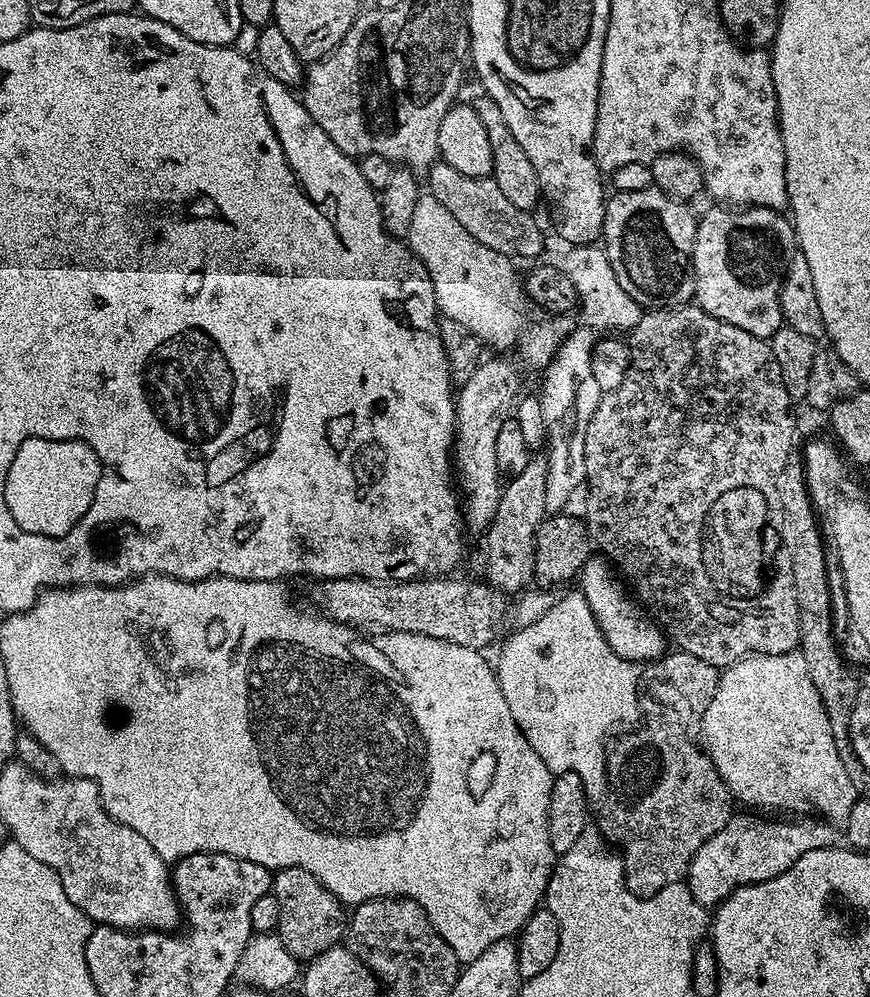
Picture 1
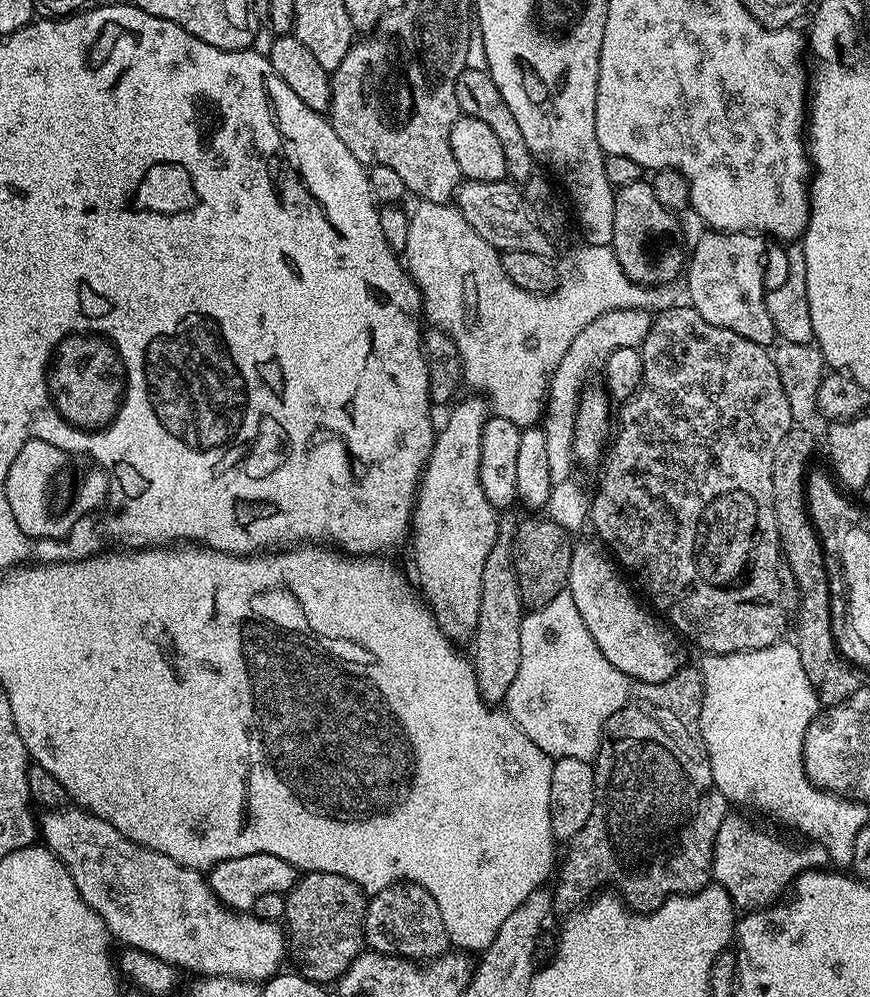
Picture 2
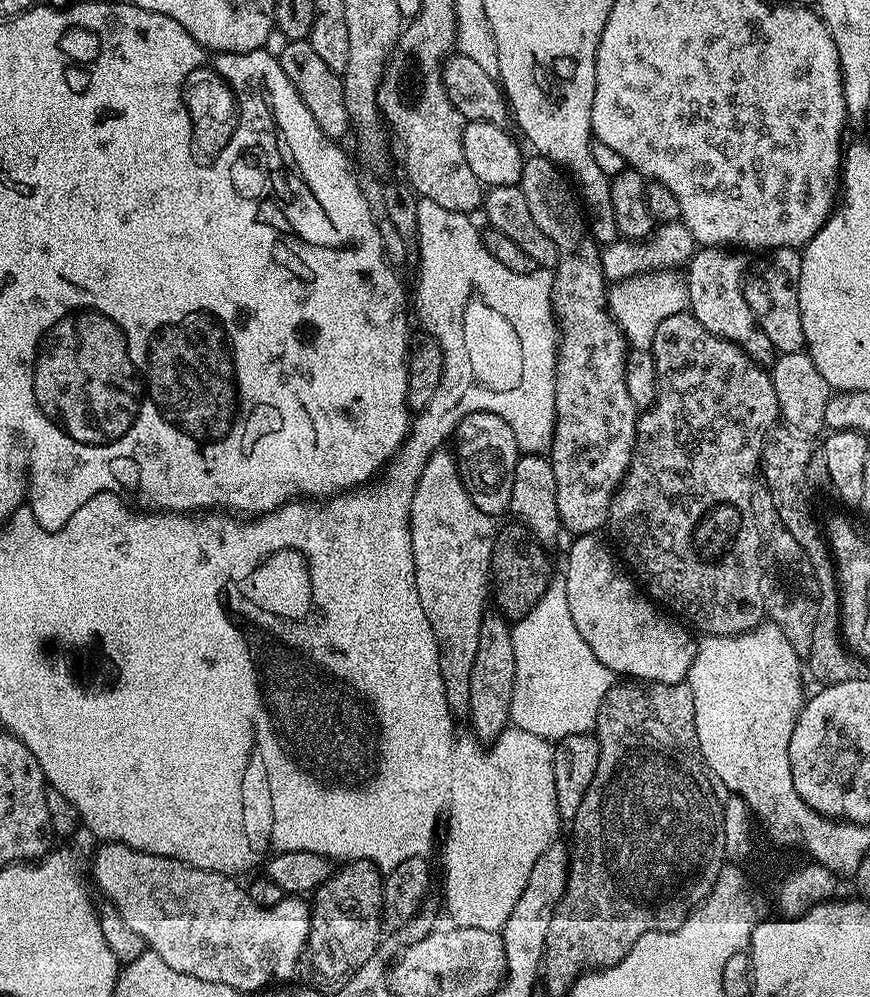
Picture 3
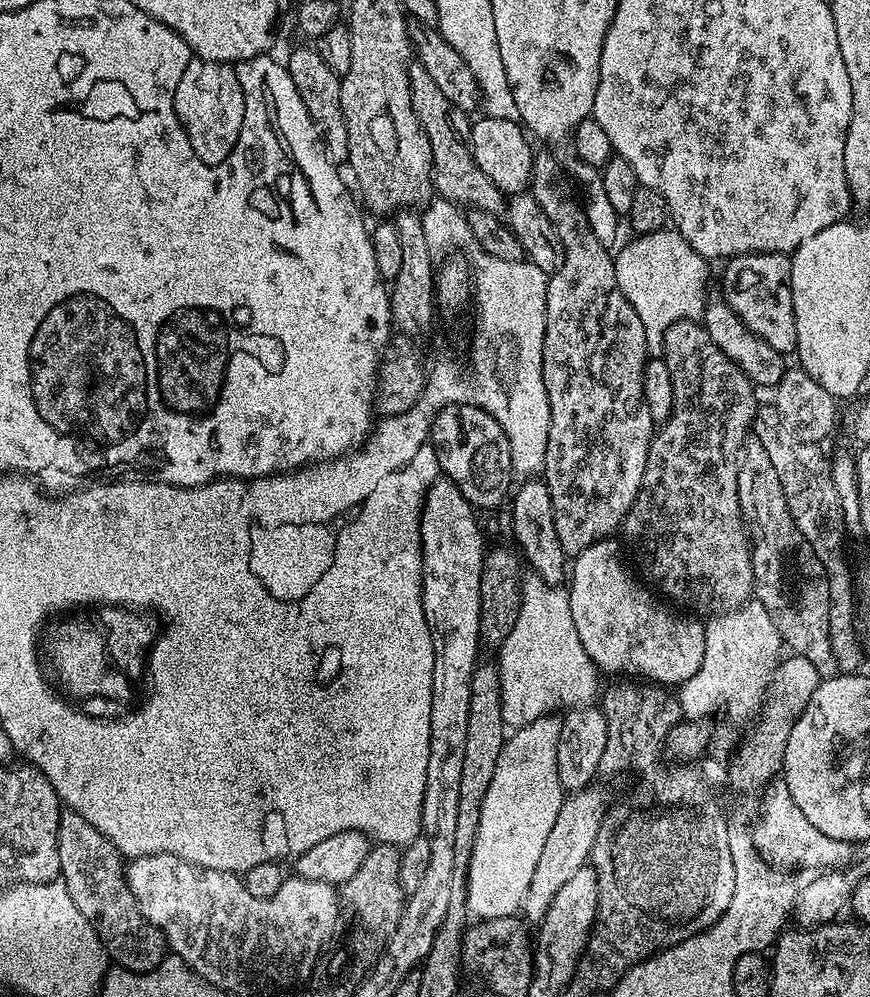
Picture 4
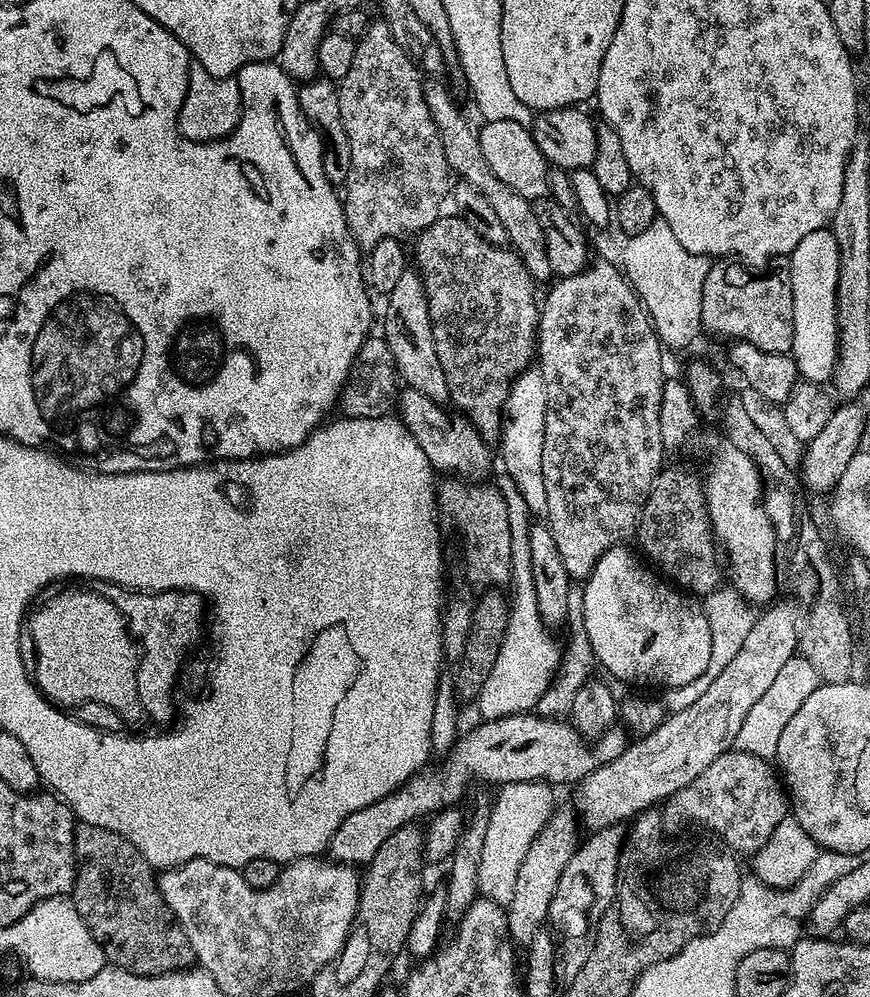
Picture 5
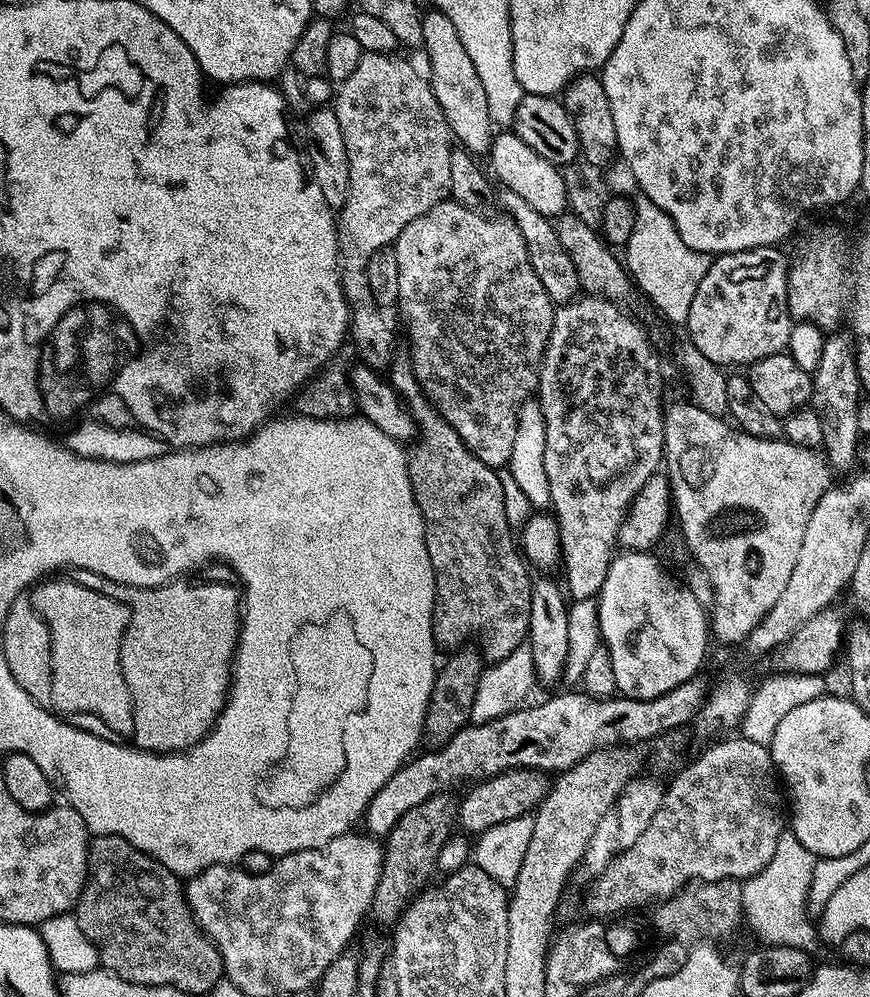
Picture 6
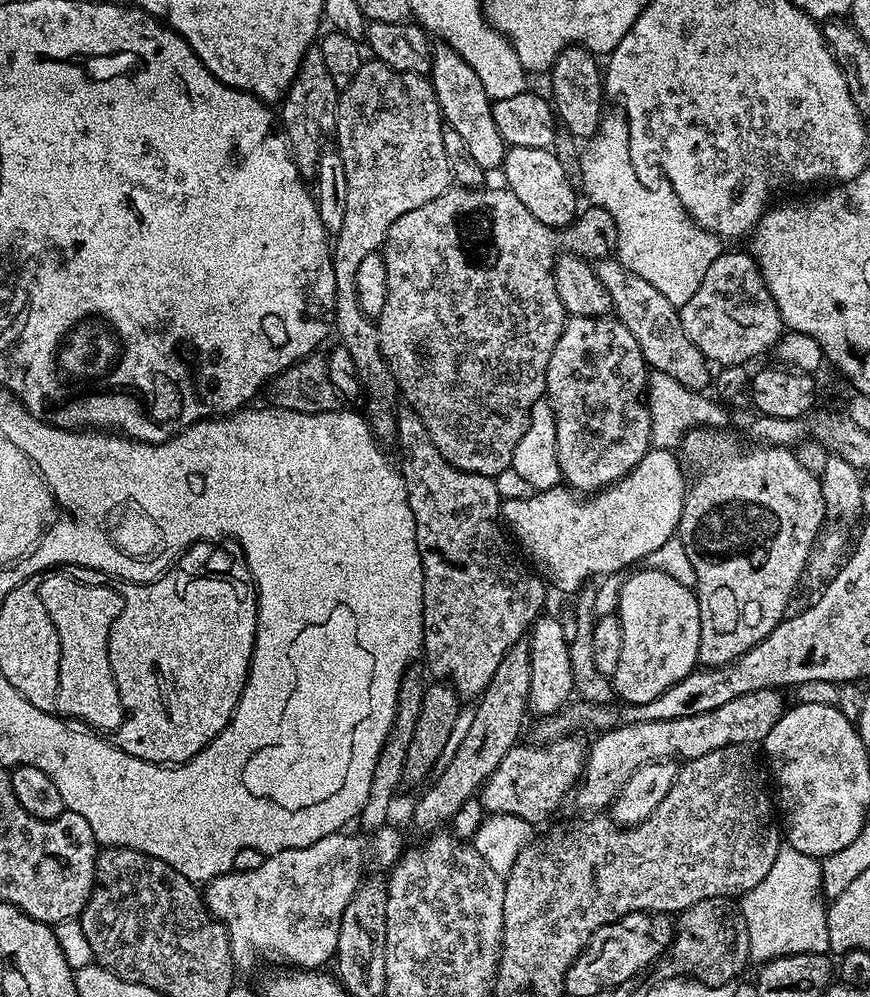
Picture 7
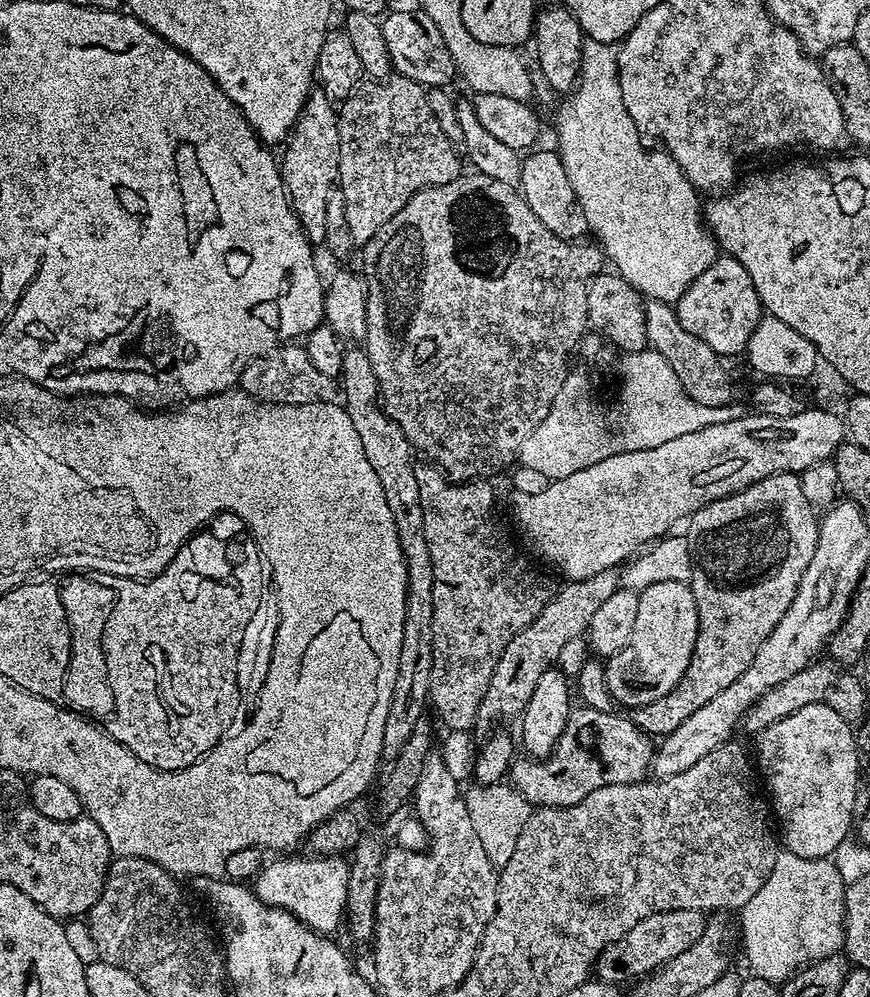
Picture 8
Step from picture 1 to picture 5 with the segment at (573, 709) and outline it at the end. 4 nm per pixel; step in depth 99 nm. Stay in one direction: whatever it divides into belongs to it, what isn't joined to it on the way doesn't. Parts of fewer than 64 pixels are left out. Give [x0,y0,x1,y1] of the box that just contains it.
[475,474,562,720]

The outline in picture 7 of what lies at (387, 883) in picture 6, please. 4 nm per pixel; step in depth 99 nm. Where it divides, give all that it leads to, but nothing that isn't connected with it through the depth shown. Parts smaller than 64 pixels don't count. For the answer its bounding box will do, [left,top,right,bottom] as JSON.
[413,642,530,834]

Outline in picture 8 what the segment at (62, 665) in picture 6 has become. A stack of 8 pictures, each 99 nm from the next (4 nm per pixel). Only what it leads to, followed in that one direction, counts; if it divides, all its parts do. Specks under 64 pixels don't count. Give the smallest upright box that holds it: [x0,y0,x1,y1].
[59,574,116,718]

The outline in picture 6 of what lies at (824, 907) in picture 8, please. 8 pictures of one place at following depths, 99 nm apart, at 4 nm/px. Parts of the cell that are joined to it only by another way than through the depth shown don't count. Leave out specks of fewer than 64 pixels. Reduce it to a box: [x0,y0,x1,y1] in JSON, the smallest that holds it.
[742,830,818,954]

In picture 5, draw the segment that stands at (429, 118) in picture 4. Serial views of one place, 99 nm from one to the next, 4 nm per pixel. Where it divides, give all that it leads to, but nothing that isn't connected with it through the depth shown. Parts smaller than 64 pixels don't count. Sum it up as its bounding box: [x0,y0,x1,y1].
[424,78,554,282]

